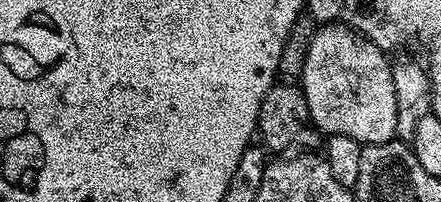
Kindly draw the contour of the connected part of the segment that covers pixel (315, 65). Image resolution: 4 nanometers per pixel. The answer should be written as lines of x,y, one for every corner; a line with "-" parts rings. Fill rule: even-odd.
325,23
309,39
306,61
303,63
299,84
309,108
309,120
322,134
350,137
362,145
387,143
397,137
395,127
395,83
393,66
386,50
375,47
356,29
340,23

